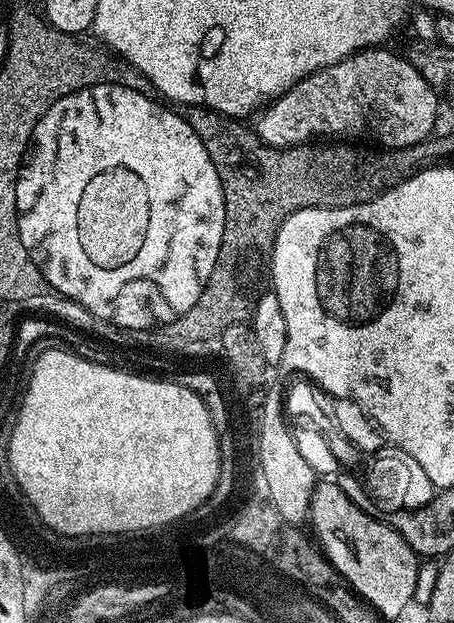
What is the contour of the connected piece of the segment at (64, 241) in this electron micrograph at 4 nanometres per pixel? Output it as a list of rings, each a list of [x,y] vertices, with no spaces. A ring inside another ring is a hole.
[[[90,88],[90,92],[82,92],[82,96],[70,96],[70,100],[62,100],[62,104],[58,104],[58,112],[62,116],[62,157],[58,159],[56,182],[61,188],[42,200],[38,218],[32,222],[36,254],[40,254],[50,280],[54,280],[62,292],[70,292],[70,296],[75,296],[76,305],[82,310],[86,309],[92,298],[94,280],[96,284],[102,280],[104,288],[118,290],[118,280],[138,280],[138,276],[150,276],[150,288],[158,290],[168,306],[168,312],[196,306],[212,270],[219,263],[218,256],[222,252],[226,229],[226,203],[220,174],[216,166],[212,166],[212,158],[208,158],[208,150],[204,150],[204,142],[200,142],[196,130],[192,130],[188,124],[182,124],[182,120],[174,120],[170,112],[154,108],[150,100],[142,100],[142,96],[126,92],[126,88]],[[112,170],[131,172],[140,191],[140,215],[148,221],[148,228],[140,237],[140,247],[132,253],[136,254],[136,266],[125,264],[123,260],[100,260],[100,272],[92,272],[90,276],[90,263],[95,257],[87,252],[88,228],[84,226],[84,208],[86,206],[87,209],[89,203],[87,196],[92,181],[106,180]],[[57,228],[58,240],[53,236]],[[46,252],[57,254],[46,260]]]

